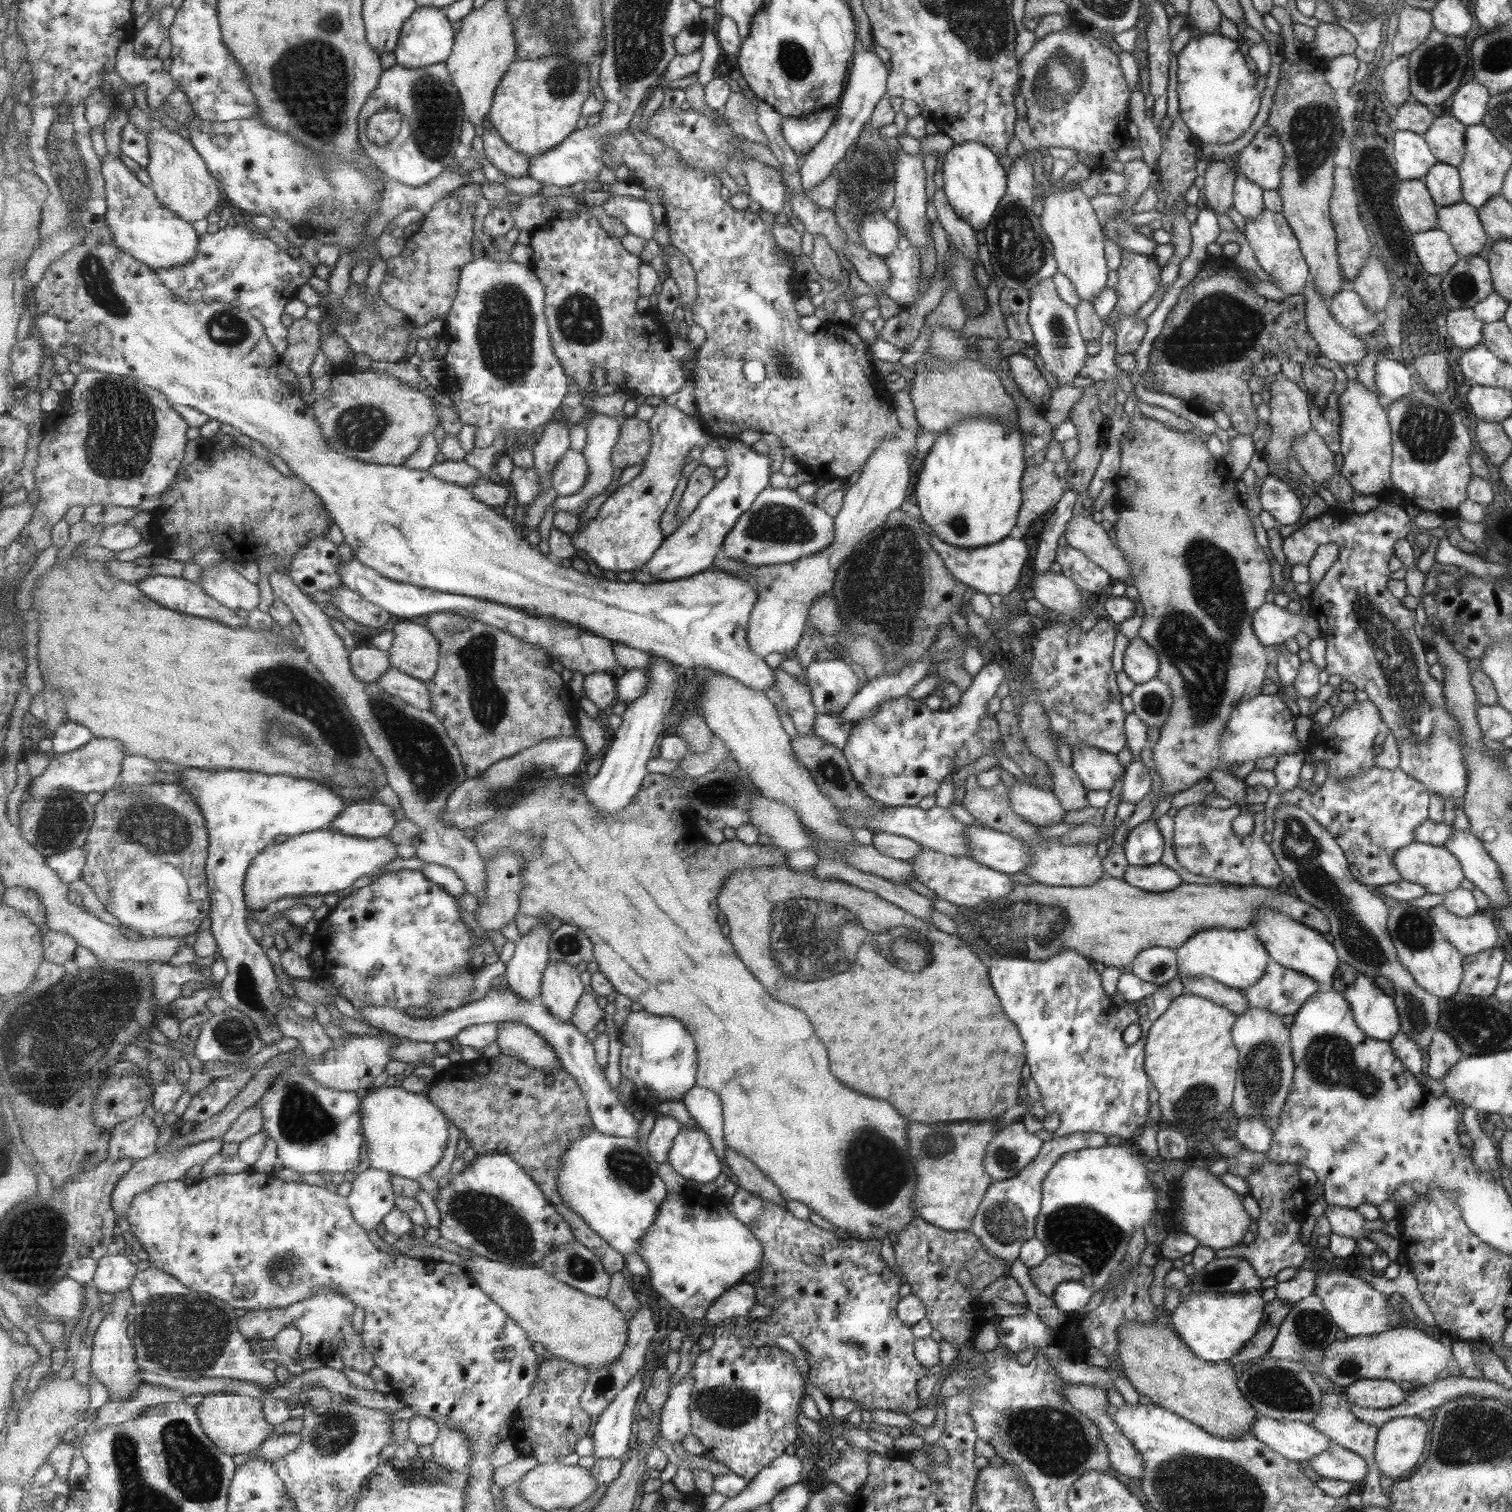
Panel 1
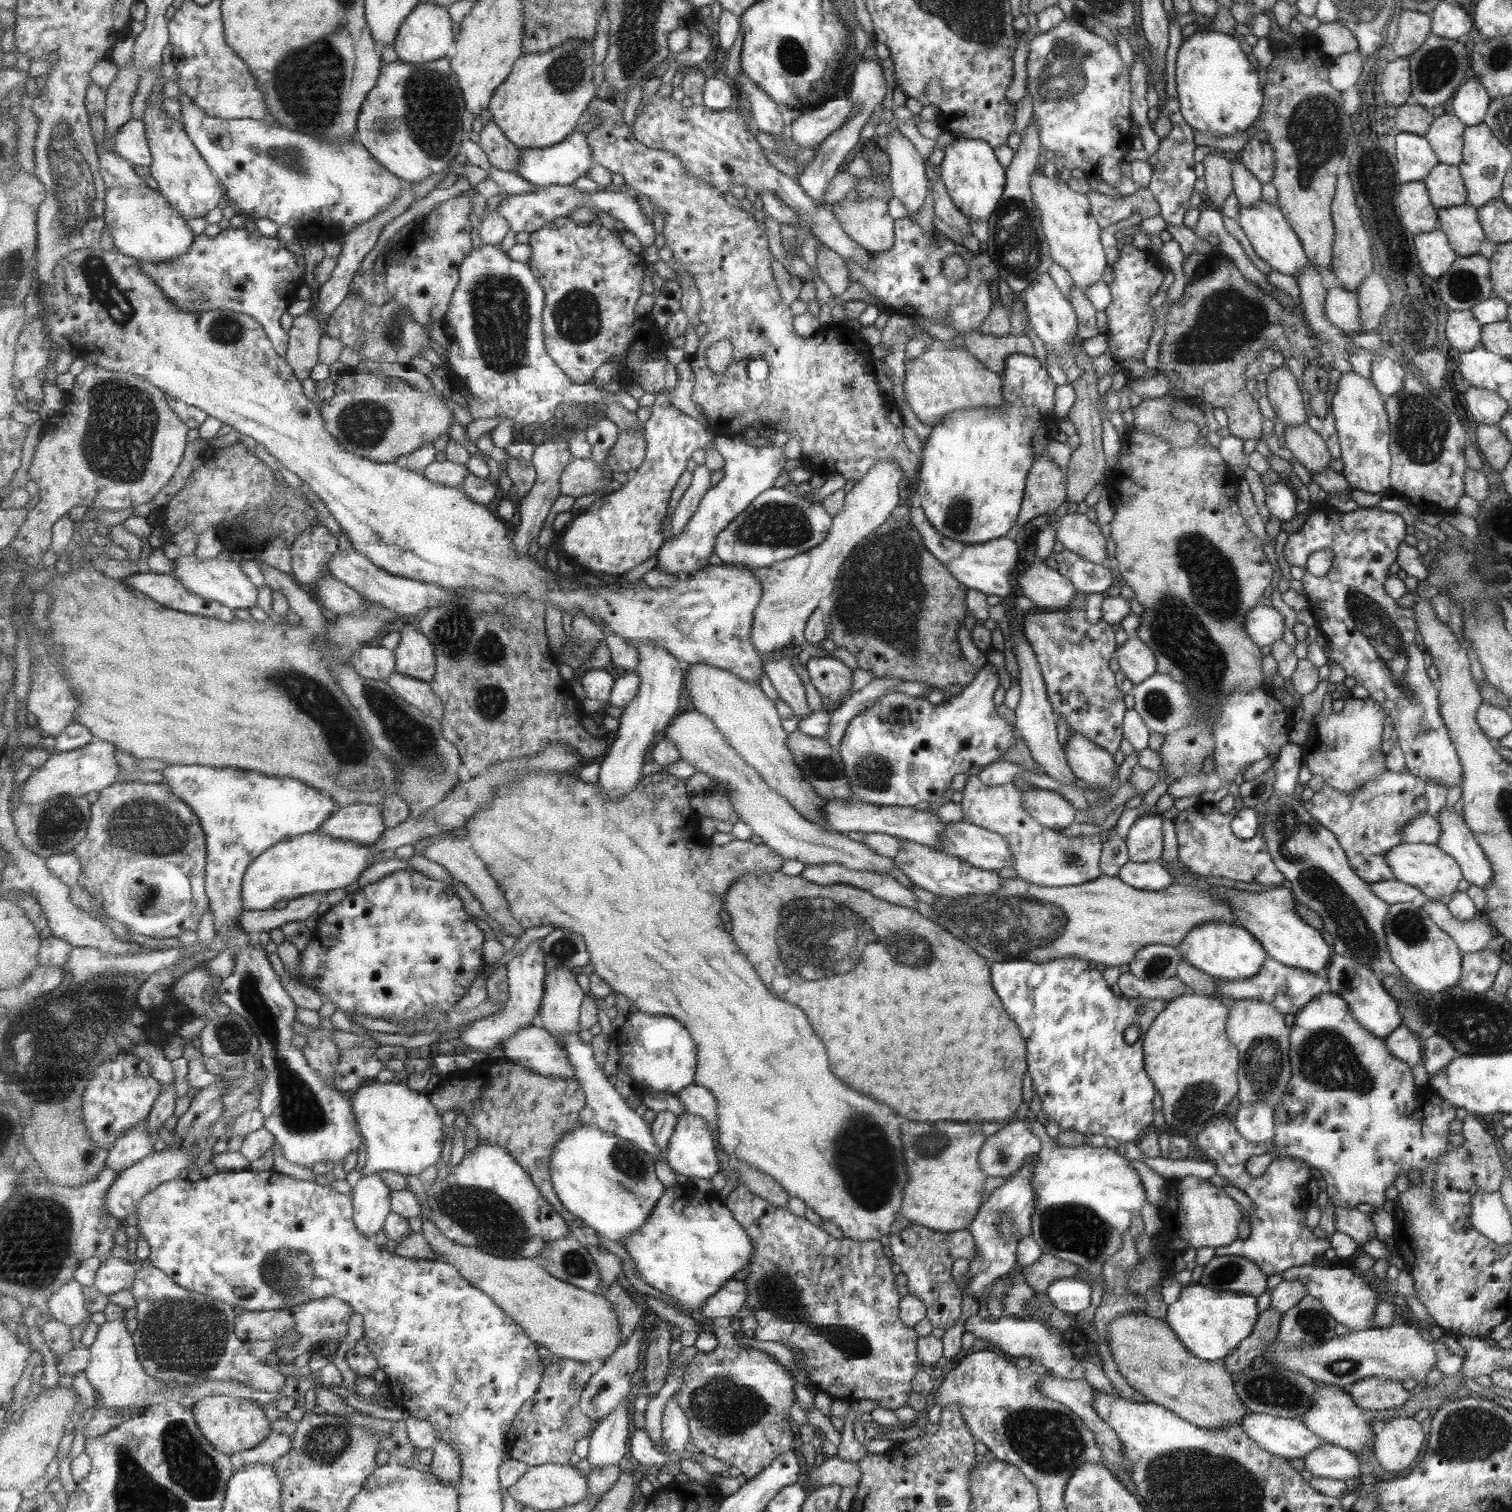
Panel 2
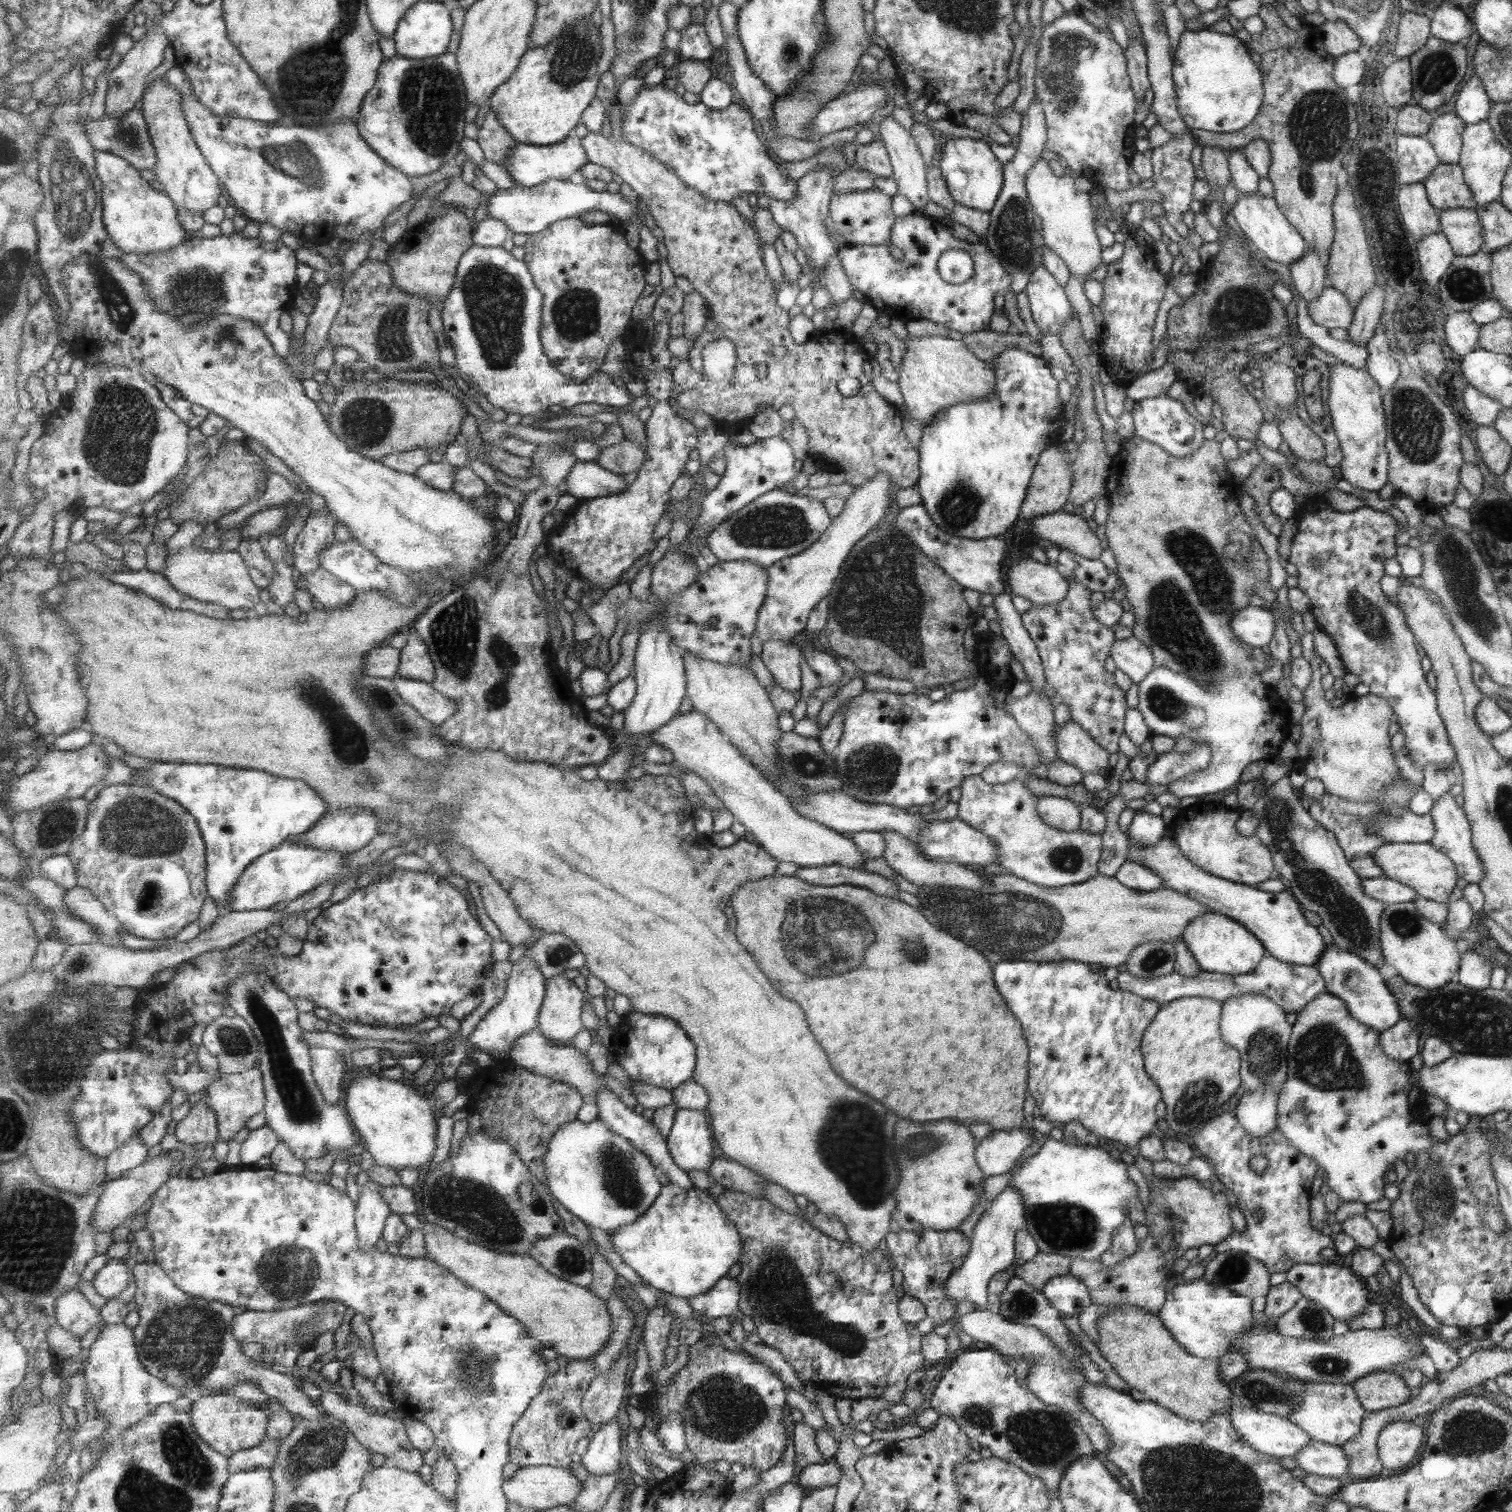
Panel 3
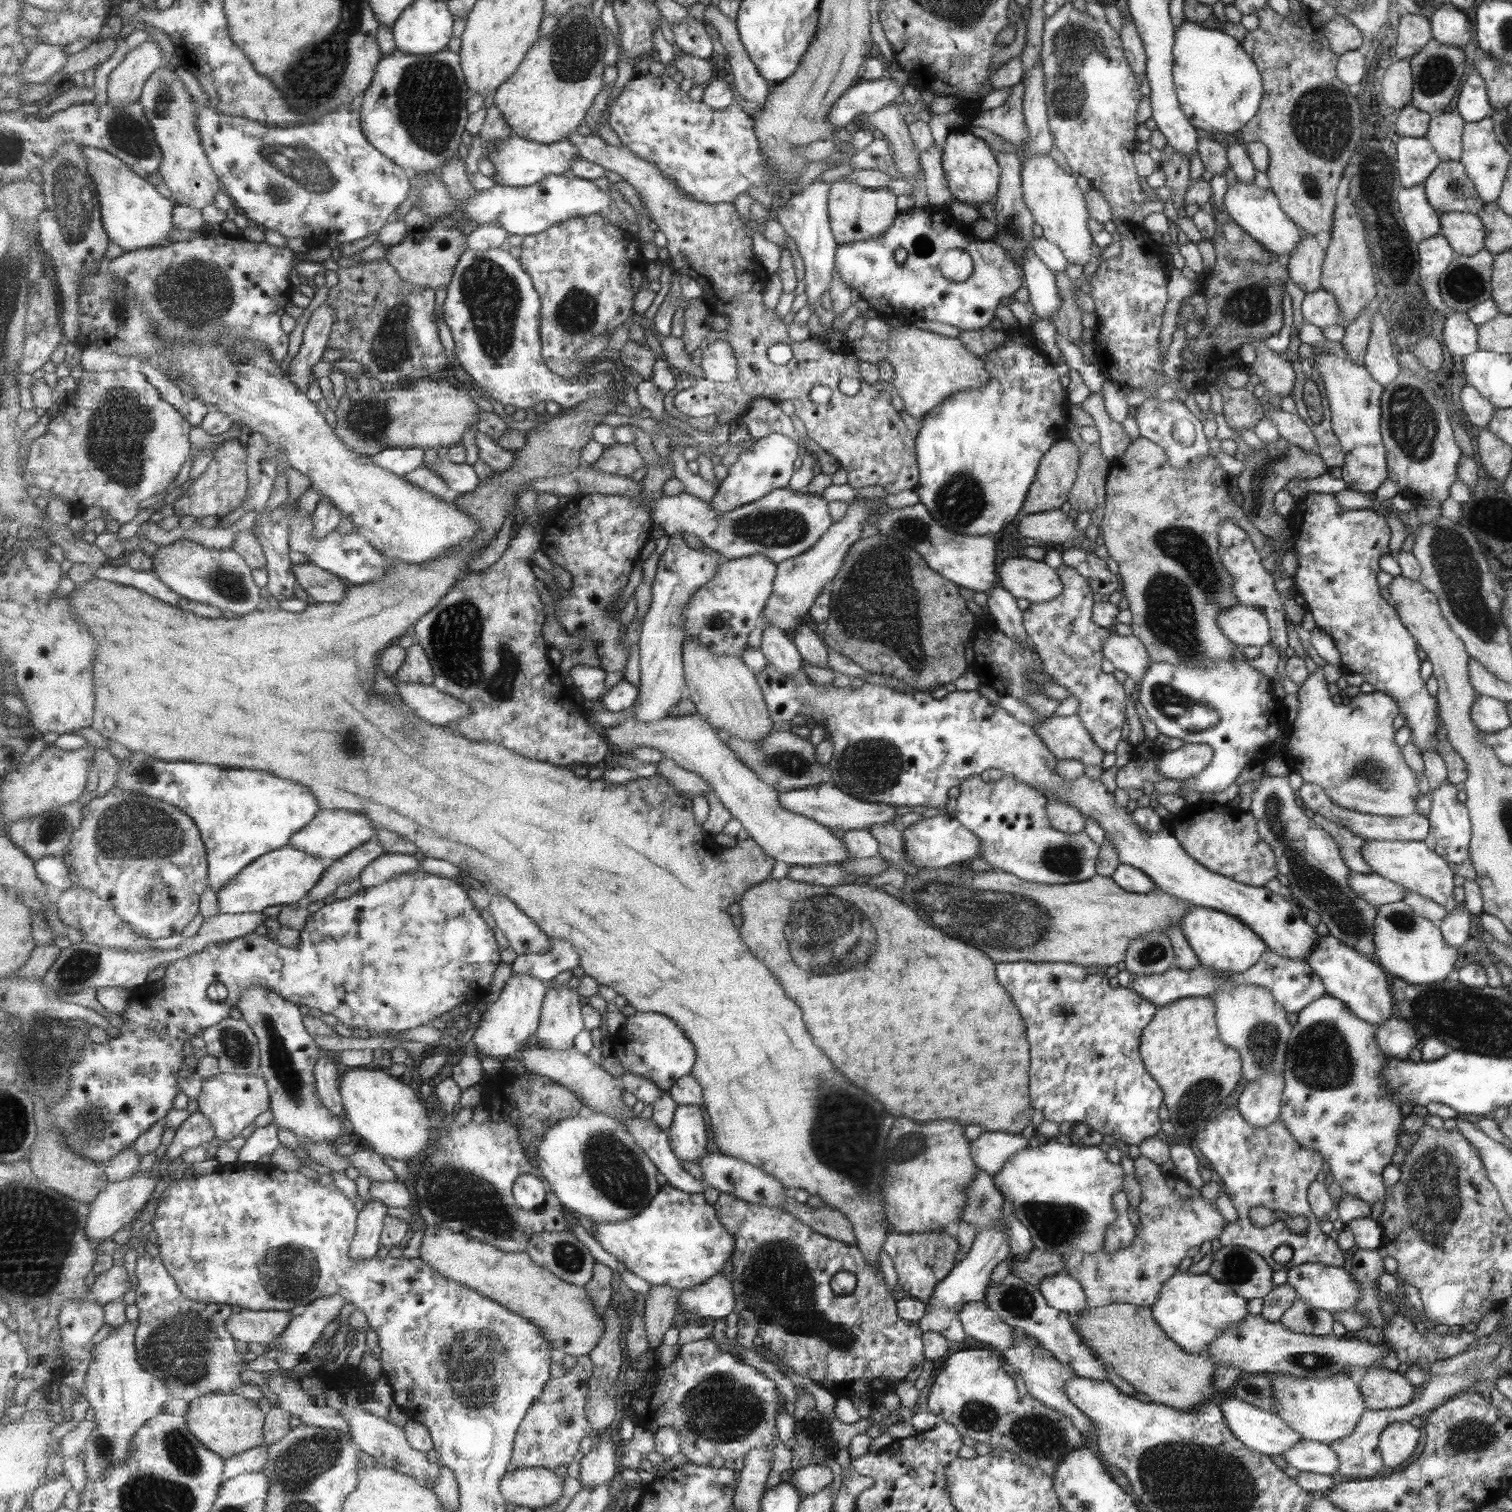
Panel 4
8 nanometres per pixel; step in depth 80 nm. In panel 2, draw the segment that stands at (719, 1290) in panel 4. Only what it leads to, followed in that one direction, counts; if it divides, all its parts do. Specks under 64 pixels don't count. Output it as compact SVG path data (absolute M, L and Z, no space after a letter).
M729 1280L723 1288L710 1296L700 1311L701 1318L734 1319L735 1314L744 1308L748 1297L747 1285L744 1281Z

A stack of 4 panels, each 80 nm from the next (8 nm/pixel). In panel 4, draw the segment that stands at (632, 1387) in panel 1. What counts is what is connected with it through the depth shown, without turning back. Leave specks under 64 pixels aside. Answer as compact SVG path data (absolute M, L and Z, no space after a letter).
M604 1431L594 1441L591 1451L584 1455L580 1461L581 1484L585 1486L599 1486L604 1482L615 1479L615 1474L620 1471L617 1464L615 1443Z

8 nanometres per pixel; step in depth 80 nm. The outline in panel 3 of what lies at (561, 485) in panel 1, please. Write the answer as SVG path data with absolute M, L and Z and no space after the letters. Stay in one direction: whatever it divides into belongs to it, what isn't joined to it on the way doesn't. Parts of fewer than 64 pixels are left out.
M595 461L577 462L567 478L567 494L574 502L613 496L625 492L629 486L623 475L611 472Z

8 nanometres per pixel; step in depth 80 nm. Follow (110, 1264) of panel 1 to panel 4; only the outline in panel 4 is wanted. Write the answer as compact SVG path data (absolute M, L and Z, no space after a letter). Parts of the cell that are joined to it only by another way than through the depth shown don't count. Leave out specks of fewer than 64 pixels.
M115 1265L109 1272L97 1276L91 1289L91 1295L101 1306L120 1301L129 1291L131 1282L125 1267Z

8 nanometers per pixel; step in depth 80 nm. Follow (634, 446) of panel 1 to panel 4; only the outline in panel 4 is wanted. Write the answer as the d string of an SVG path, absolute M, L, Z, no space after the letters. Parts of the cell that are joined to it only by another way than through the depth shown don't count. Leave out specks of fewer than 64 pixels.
M620 443L605 448L600 460L593 466L605 474L630 476L640 468L646 467L646 463L634 443Z

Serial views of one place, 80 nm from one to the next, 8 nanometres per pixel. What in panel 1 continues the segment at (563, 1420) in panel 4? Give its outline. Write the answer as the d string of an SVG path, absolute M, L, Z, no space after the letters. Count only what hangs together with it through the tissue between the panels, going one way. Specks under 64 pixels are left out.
M555 1356L540 1363L533 1390L522 1400L509 1426L509 1438L519 1456L536 1458L540 1464L552 1463L573 1454L577 1442L592 1435L591 1414L581 1403L591 1373L592 1370L587 1367Z

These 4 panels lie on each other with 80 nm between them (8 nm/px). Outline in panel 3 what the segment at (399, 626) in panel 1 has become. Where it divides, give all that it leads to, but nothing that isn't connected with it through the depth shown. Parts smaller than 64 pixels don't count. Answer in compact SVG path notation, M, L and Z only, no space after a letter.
M409 633L407 645L401 650L401 665L399 676L410 680L433 683L436 678L434 661L430 649L416 633Z

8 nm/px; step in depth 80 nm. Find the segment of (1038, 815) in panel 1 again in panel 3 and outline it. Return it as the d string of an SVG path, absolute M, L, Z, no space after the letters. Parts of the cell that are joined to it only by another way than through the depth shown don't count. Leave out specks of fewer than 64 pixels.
M1055 796L1037 797L1036 808L1041 819L1051 828L1076 831L1081 823L1081 808L1070 800Z

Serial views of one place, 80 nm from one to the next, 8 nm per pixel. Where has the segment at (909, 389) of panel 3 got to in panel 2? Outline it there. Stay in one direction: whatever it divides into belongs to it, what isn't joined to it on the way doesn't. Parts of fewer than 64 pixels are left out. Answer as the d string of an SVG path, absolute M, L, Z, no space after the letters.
M933 339L916 357L906 360L904 363L905 372L902 378L902 391L904 402L907 402L909 410L915 414L921 424L934 427L941 422L943 415L951 411L973 408L973 407L996 407L1002 403L1002 380L997 374L977 360L969 351L958 349L951 340L938 341Z

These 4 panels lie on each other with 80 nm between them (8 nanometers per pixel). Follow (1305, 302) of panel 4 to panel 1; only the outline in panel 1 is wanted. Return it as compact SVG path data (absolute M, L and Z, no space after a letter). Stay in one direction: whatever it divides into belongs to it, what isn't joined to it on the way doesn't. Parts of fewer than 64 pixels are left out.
M1354 290L1339 291L1328 303L1334 320L1359 338L1371 335L1373 330L1381 324L1381 315L1371 313L1361 296Z

